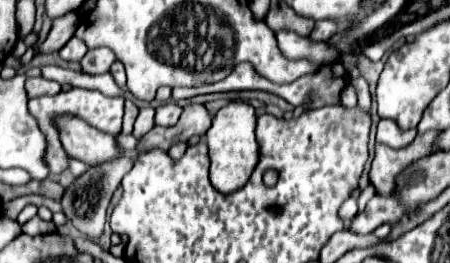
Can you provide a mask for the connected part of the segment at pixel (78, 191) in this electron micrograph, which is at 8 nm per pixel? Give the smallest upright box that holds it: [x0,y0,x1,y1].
[62,156,134,238]

